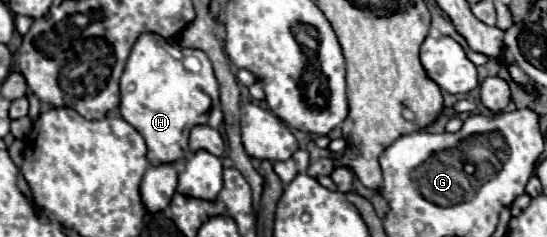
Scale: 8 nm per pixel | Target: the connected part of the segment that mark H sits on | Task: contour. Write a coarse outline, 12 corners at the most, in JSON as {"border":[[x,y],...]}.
{"border":[[135,43],[119,109],[151,165],[189,155],[219,106],[203,51]]}

